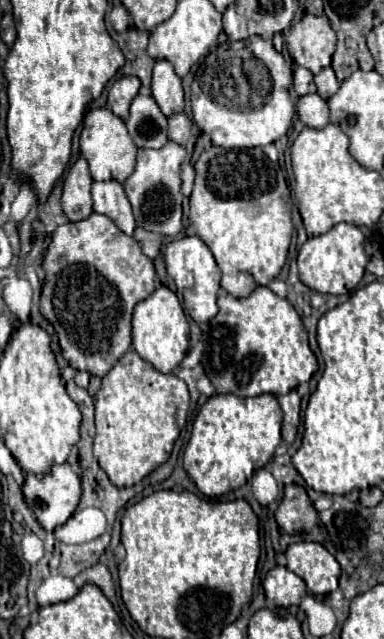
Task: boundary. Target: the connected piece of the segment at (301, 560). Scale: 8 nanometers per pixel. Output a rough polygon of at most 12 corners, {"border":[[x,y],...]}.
{"border":[[317,542],[291,544],[287,568],[307,590],[337,590],[339,564]]}

